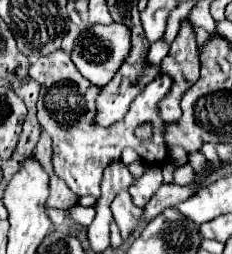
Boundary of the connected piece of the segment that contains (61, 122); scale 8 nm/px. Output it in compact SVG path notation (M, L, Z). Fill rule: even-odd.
M62 49L54 51L52 55L40 57L30 67L30 79L40 83L40 99L38 99L38 123L42 129L52 137L52 165L54 173L76 193L76 195L92 195L100 197L100 183L104 169L118 161L124 147L132 147L142 161L146 161L152 167L162 167L168 163L168 145L164 141L166 123L160 119L158 103L170 93L172 89L172 77L160 75L156 81L152 81L130 105L130 111L124 115L124 119L112 123L110 127L100 127L96 123L96 99L100 95L100 87L90 83L80 75L76 65L72 63L70 55ZM144 121L150 121L154 125L154 137L150 141L140 141L134 135L134 129L142 125Z

